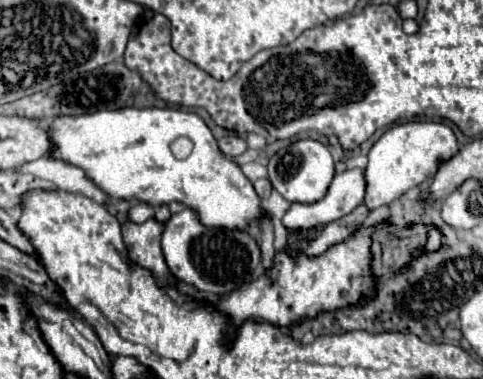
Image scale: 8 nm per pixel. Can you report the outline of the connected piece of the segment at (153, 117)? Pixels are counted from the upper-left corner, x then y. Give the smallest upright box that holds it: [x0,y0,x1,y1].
[50,108,266,230]

